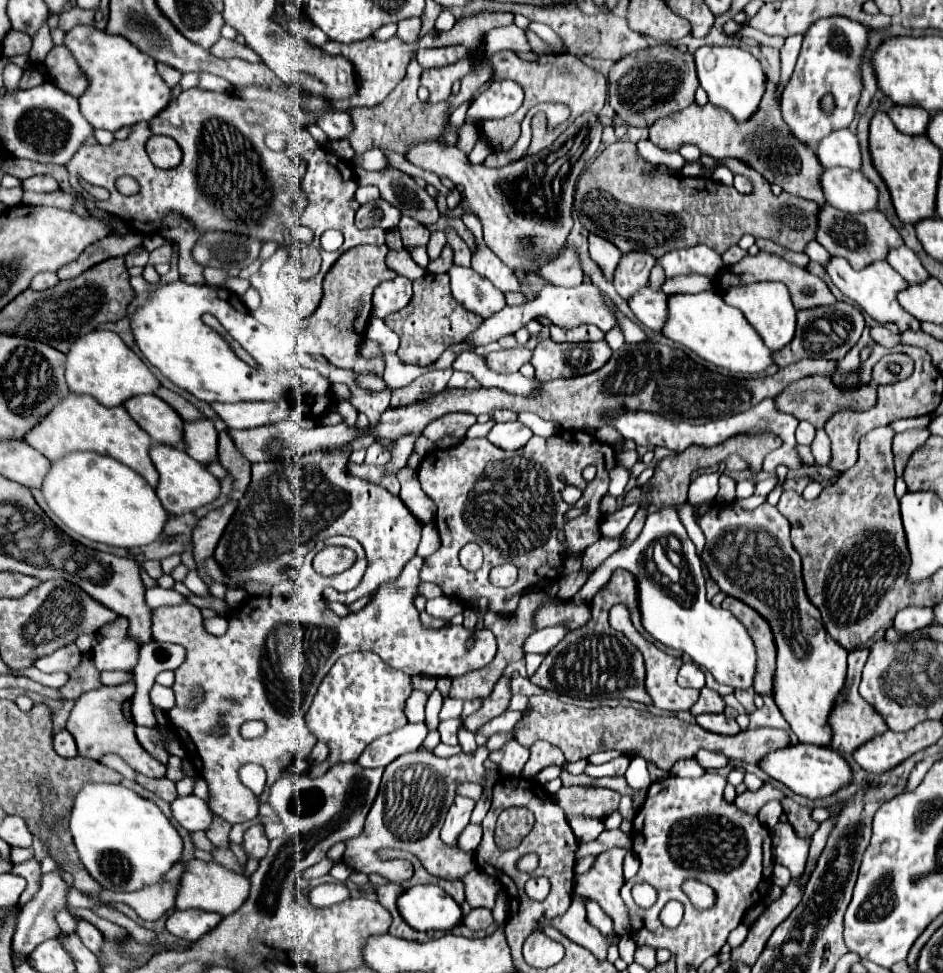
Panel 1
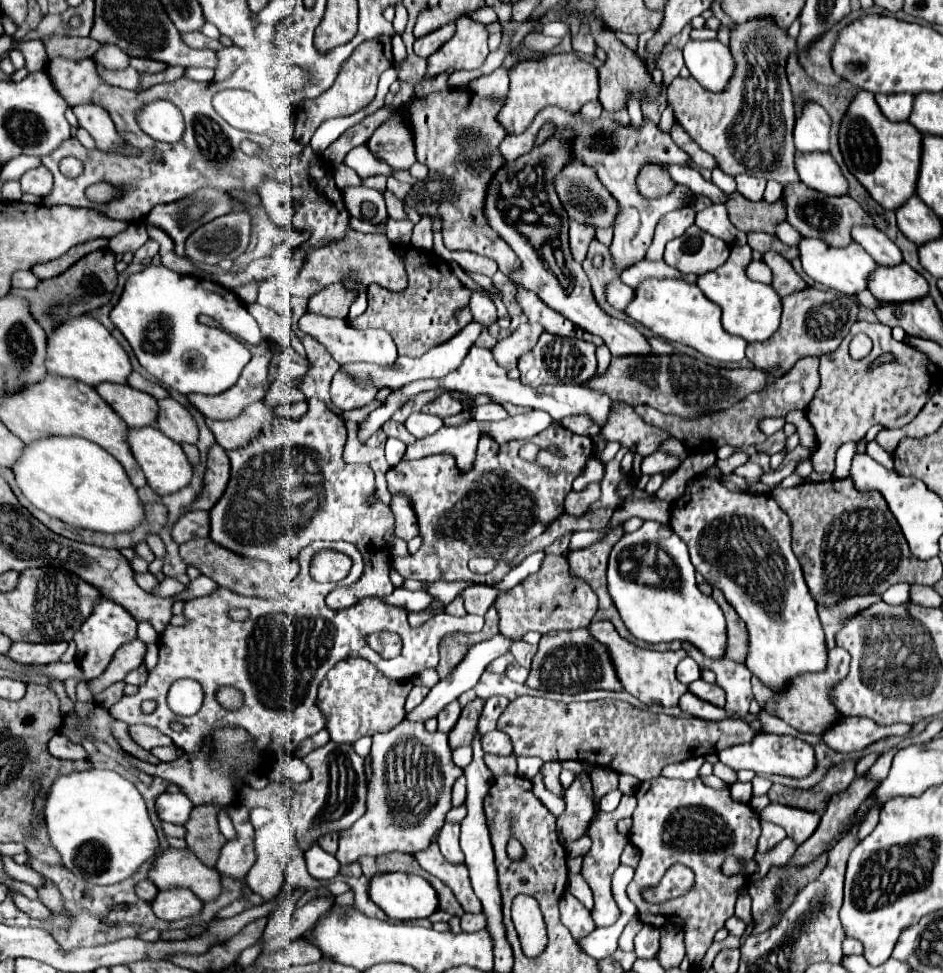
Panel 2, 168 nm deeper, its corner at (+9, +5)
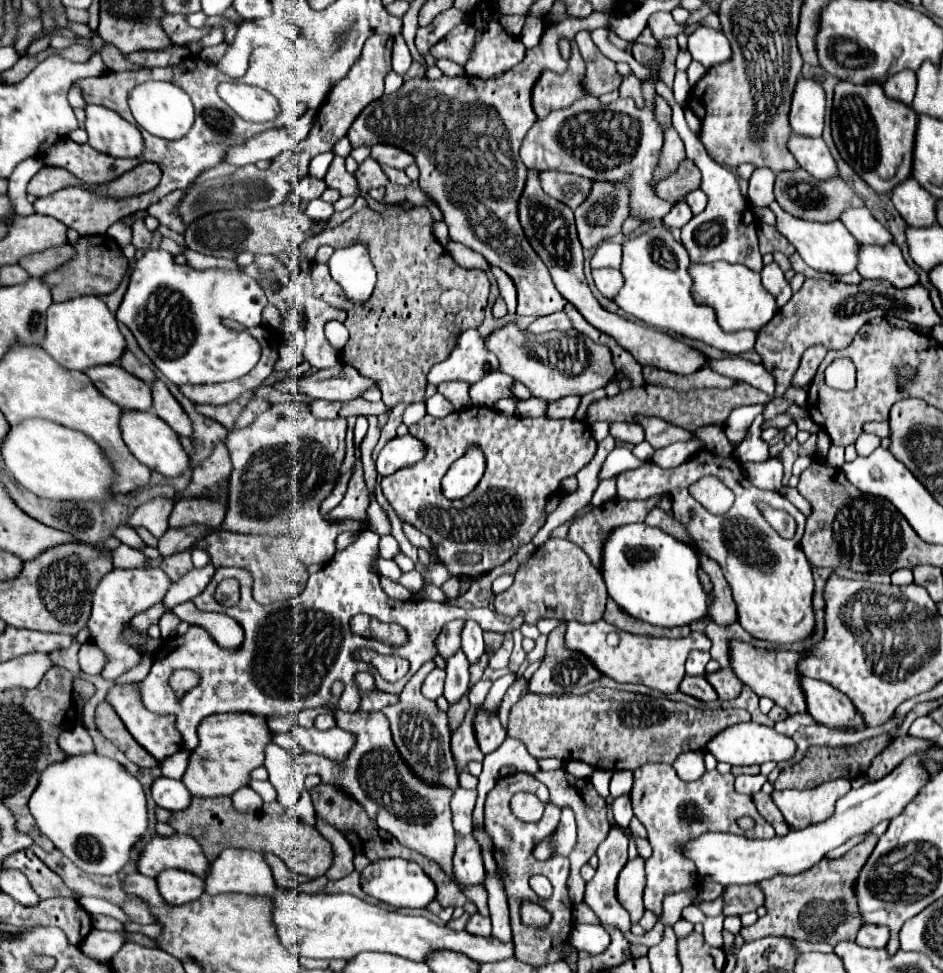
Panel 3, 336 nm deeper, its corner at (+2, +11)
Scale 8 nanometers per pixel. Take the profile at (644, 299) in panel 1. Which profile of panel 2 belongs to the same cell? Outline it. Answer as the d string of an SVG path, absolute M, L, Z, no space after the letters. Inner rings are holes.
M619 278L611 280L611 284L607 286L607 302L615 310L625 312L625 306L629 306L629 298L633 298L633 288L629 288L627 284L621 284Z

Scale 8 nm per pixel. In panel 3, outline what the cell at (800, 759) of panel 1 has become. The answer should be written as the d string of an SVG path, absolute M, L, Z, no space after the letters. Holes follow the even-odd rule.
M744 722L724 732L718 732L718 736L714 736L704 750L710 752L718 762L728 762L732 766L750 766L750 764L764 764L768 760L774 760L774 762L788 760L796 752L796 744L792 738L778 734L774 728L762 726L756 722Z

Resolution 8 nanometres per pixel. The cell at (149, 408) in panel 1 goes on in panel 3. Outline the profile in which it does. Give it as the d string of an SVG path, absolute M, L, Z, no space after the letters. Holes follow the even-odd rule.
M118 364L96 366L84 370L92 384L106 398L116 402L124 410L150 410L152 408L152 392L146 382L132 376Z

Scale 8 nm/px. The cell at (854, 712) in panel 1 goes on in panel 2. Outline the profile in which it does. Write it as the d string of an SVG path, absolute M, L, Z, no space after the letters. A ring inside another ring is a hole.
M841 648L829 650L827 670L819 672L819 674L805 674L805 676L795 678L787 690L783 690L781 694L775 696L775 704L769 704L767 712L785 720L789 726L797 728L799 732L809 732L809 734L821 736L825 730L829 730L829 726L833 726L841 718L839 710L833 706L833 702L829 698L829 690L833 690L833 686L837 686L837 682L841 682L841 678L845 678L845 674L849 674L849 662L851 662L851 658L849 658L847 650L841 650Z

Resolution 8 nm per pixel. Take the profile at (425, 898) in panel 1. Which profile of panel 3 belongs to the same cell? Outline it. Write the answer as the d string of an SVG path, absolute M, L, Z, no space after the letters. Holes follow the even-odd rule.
M384 858L384 860L370 862L362 870L360 886L362 886L364 894L368 894L384 904L390 904L394 908L426 908L436 896L436 886L424 874L424 870L416 862L408 862L404 858Z

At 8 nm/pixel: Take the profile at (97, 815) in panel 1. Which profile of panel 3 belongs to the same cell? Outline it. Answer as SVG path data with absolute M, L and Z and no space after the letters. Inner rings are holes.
M96 752L68 756L62 762L50 764L42 772L28 806L40 832L48 836L54 846L62 850L78 868L90 874L116 874L128 862L130 848L144 836L148 828L146 796L140 782L122 764Z

